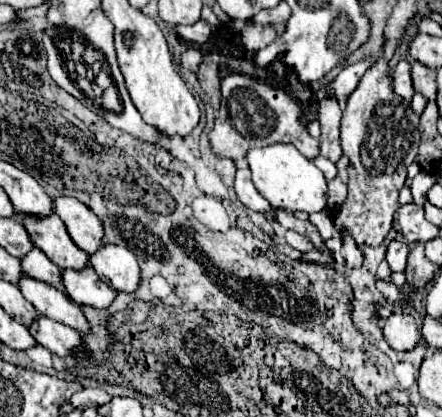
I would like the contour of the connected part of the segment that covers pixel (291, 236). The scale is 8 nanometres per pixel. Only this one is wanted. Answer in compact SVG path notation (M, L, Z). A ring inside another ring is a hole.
M287 231L287 243L293 247L293 249L297 249L297 251L301 251L301 253L307 253L307 251L313 251L315 247L313 247L313 243L311 243L311 239L307 239L305 235L299 235L299 233L295 233L295 231Z

